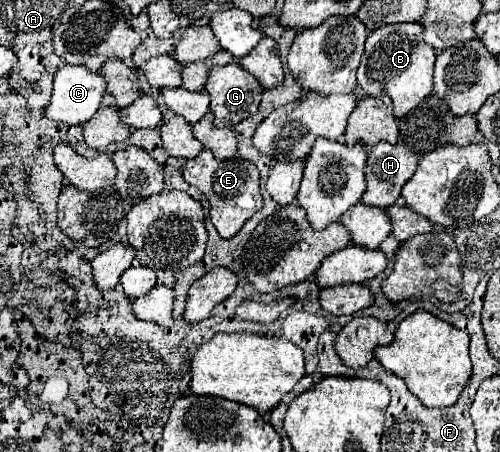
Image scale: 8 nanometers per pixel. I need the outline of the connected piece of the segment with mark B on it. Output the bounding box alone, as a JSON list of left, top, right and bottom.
[358,22,436,118]

